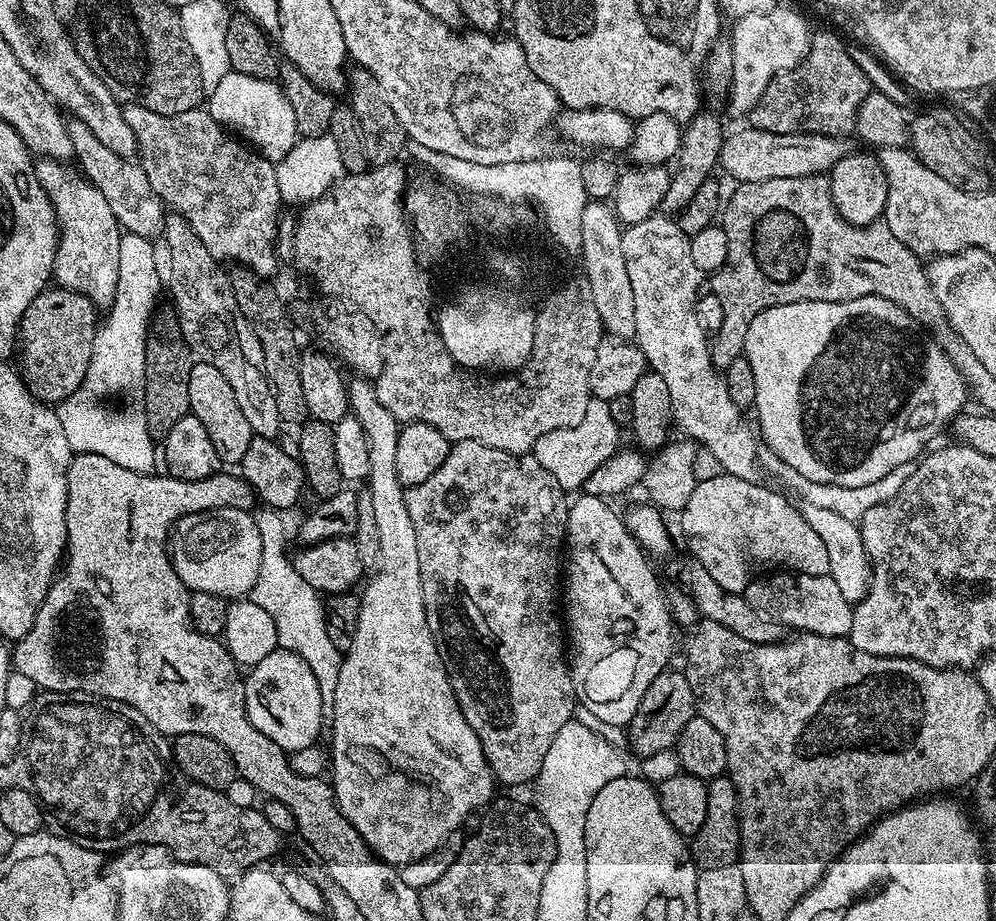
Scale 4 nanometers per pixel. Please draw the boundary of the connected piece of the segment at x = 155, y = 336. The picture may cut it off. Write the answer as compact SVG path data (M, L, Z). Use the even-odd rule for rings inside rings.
M161 307L148 322L146 334L146 366L144 367L144 404L142 411L148 433L153 441L160 442L170 429L184 416L189 415L190 370L194 357L186 338L182 334L180 319L171 307Z

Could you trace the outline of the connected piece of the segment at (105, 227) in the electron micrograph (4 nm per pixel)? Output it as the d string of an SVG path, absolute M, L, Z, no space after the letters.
M47 158L37 159L35 165L38 182L55 206L56 218L60 225L60 241L56 247L52 267L55 283L61 288L69 288L90 298L90 302L95 304L97 309L111 308L118 290L118 246L122 235L120 224L114 218L114 210L110 210L102 190L95 188L75 167L67 168L69 166L67 163Z

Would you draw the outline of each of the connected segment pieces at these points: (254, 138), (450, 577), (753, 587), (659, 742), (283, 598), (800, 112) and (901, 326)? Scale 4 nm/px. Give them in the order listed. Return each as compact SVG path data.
M228 71L213 92L207 93L206 109L210 117L214 118L221 127L231 130L241 141L247 142L253 149L273 162L285 158L298 139L294 110L290 107L290 98L286 98L284 89L280 87L276 80L250 78L250 74Z
M457 440L449 447L446 462L426 478L426 482L411 485L405 491L406 506L410 510L410 522L414 522L414 538L418 538L418 566L422 574L422 598L426 606L426 622L436 640L436 648L452 679L452 692L460 703L462 714L470 724L470 730L478 734L484 756L492 767L493 777L504 784L524 784L535 781L540 775L542 758L546 758L558 730L573 723L578 707L576 688L572 684L569 661L566 659L566 628L562 623L562 549L566 544L568 530L569 497L559 484L536 461L535 456L510 454L506 450L494 450L494 446L482 446L482 442Z
M776 570L751 580L742 593L744 601L763 616L769 616L788 630L813 632L819 636L847 637L852 625L853 605L838 590L832 576L815 576L805 572Z
M665 670L650 682L646 694L642 694L642 702L626 726L626 744L637 752L640 758L664 754L675 745L676 740L686 727L686 722L697 715L694 702L694 690L685 678L683 671Z
M264 506L261 509L260 513L255 513L254 519L262 538L262 562L250 599L262 606L274 620L279 647L288 652L297 652L306 666L310 666L318 682L325 717L331 718L334 714L334 689L338 686L342 654L336 649L334 642L330 642L330 634L326 634L324 600L321 593L310 586L310 582L306 582L306 578L302 578L302 574L298 574L298 570L292 565L288 552L288 532L280 517L283 515L275 508Z
M832 32L811 33L808 54L803 62L766 86L762 98L746 120L751 127L770 134L813 132L823 136L851 137L856 130L858 106L873 91L864 68L848 53L848 48Z
M863 296L842 302L790 302L762 310L762 314L758 314L754 322L750 322L750 330L746 330L742 356L750 362L750 370L754 370L754 413L756 412L757 420L755 423L758 425L758 436L763 447L774 450L774 454L778 454L782 462L794 466L794 470L798 470L798 474L803 474L805 478L810 478L810 482L826 482L834 486L866 486L870 482L878 482L878 478L890 474L890 470L896 469L897 466L913 463L933 443L932 435L943 428L945 431L952 421L965 411L964 403L969 403L970 400L970 393L964 385L962 374L958 374L954 362L950 362L940 343L929 335L923 325L910 314L906 314L906 310L894 306L894 302L886 298L877 296Z

